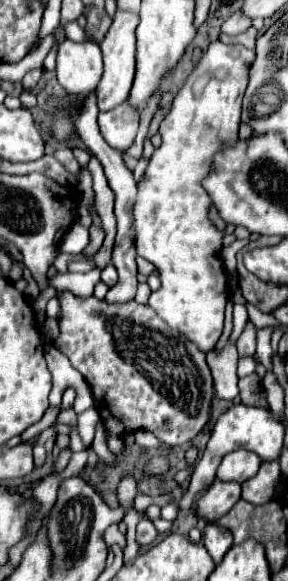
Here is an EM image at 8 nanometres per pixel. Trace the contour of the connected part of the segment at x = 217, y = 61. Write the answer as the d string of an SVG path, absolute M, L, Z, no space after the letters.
M220 40L212 42L204 52L202 60L196 64L186 84L174 98L172 110L160 124L162 146L154 150L144 176L138 182L138 196L134 202L134 230L136 230L136 252L138 256L150 260L158 272L162 286L150 294L148 306L174 330L190 338L202 352L210 352L224 328L224 310L228 302L226 290L226 270L220 256L224 230L218 230L210 220L210 196L206 194L202 182L210 174L214 154L224 146L232 146L238 138L242 96L248 84L248 70L254 62L254 50L248 50L240 44L222 44Z

